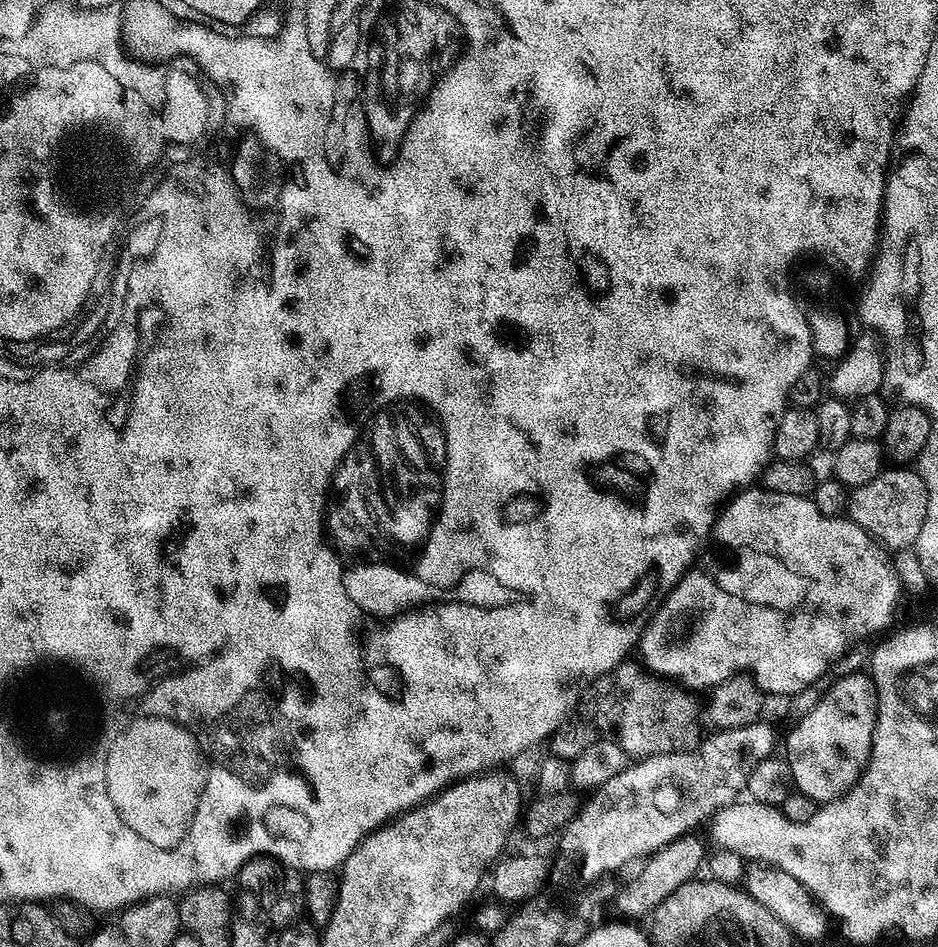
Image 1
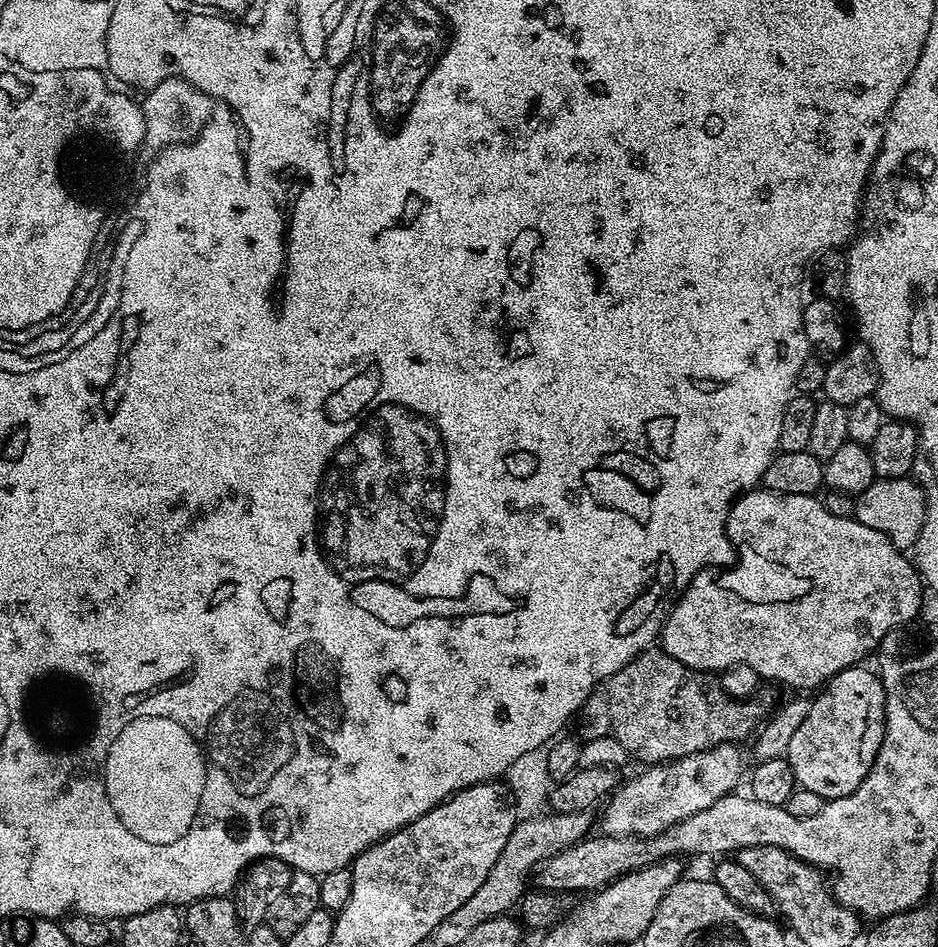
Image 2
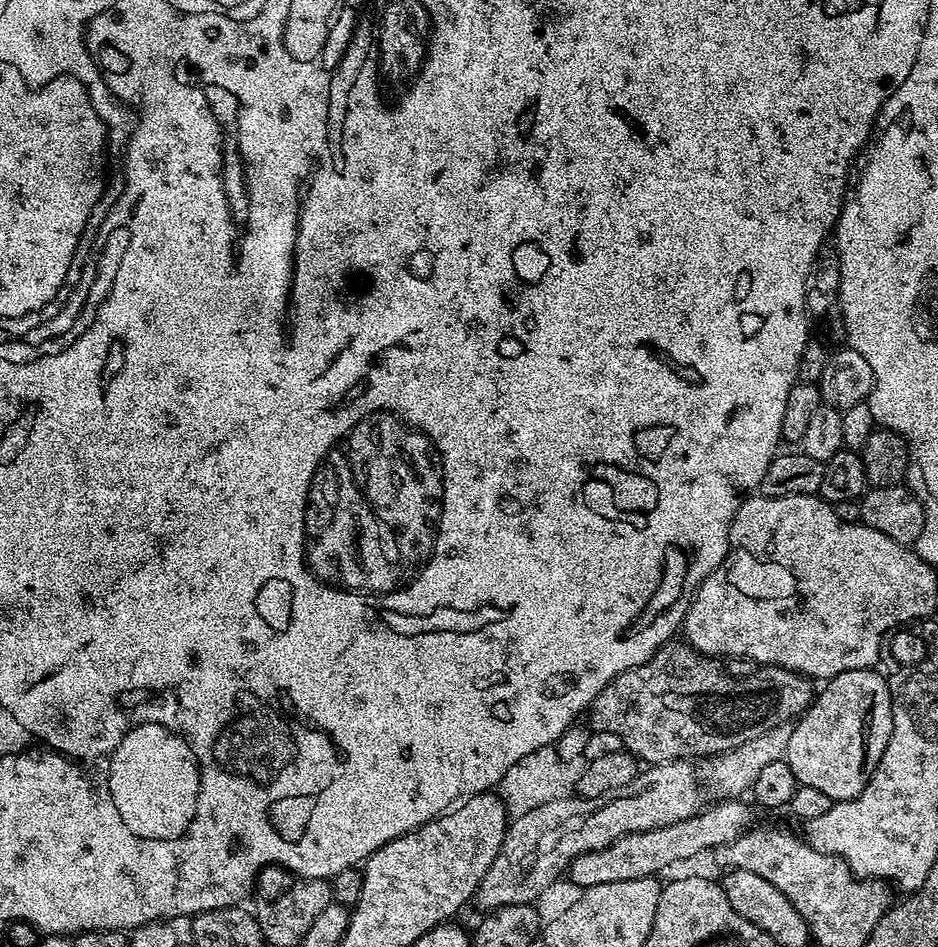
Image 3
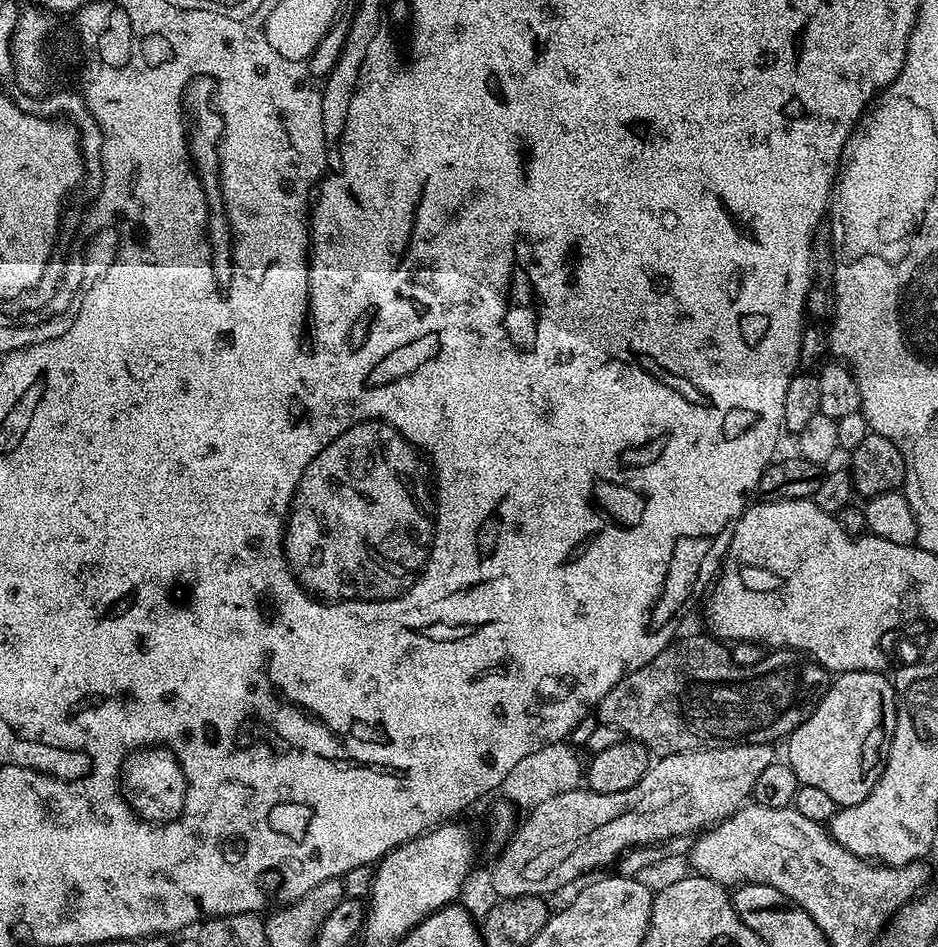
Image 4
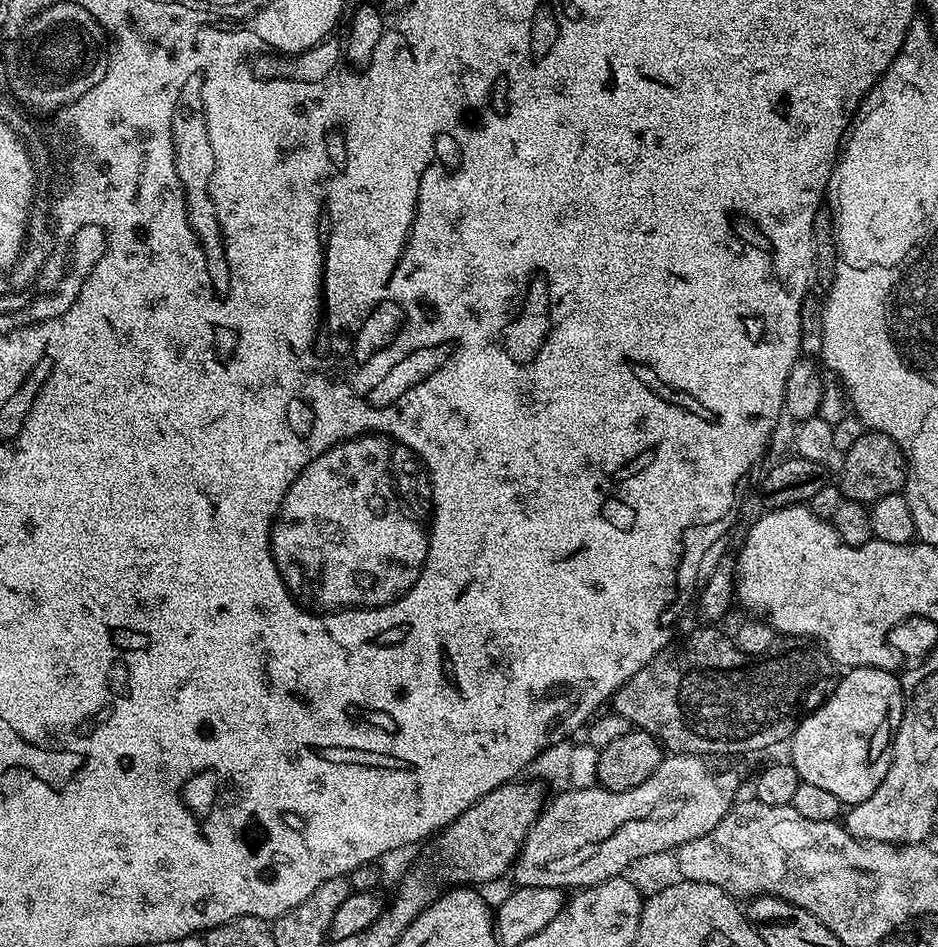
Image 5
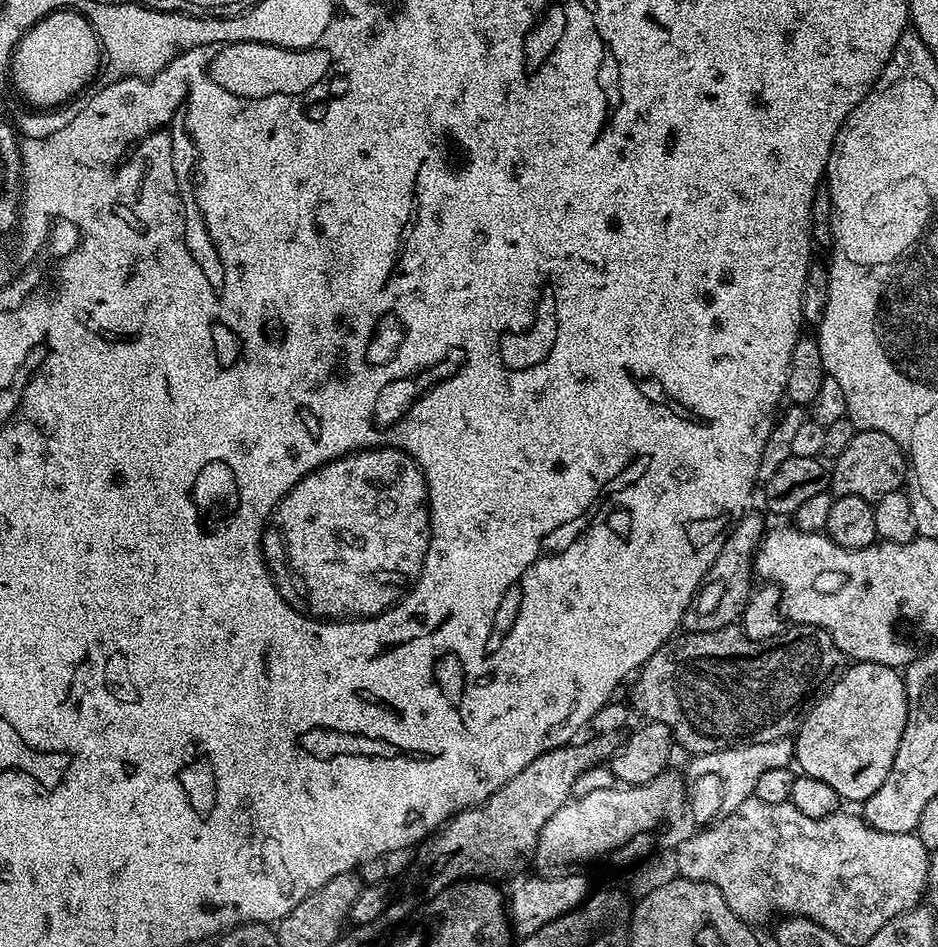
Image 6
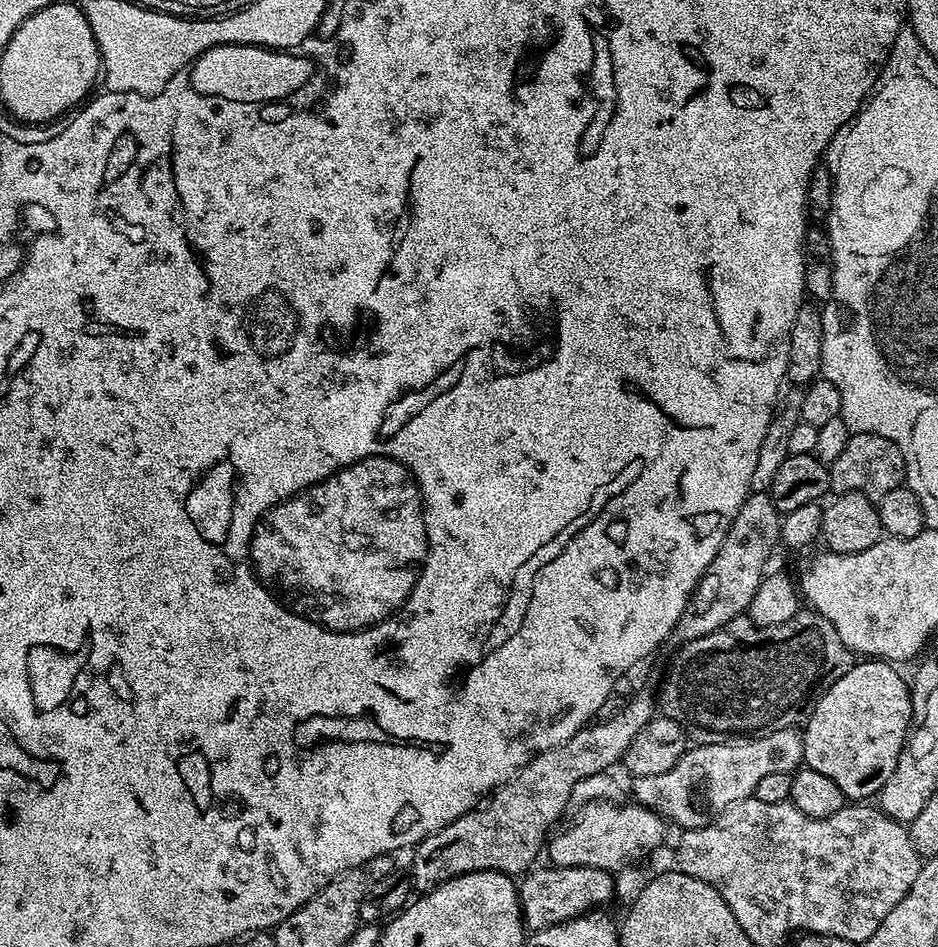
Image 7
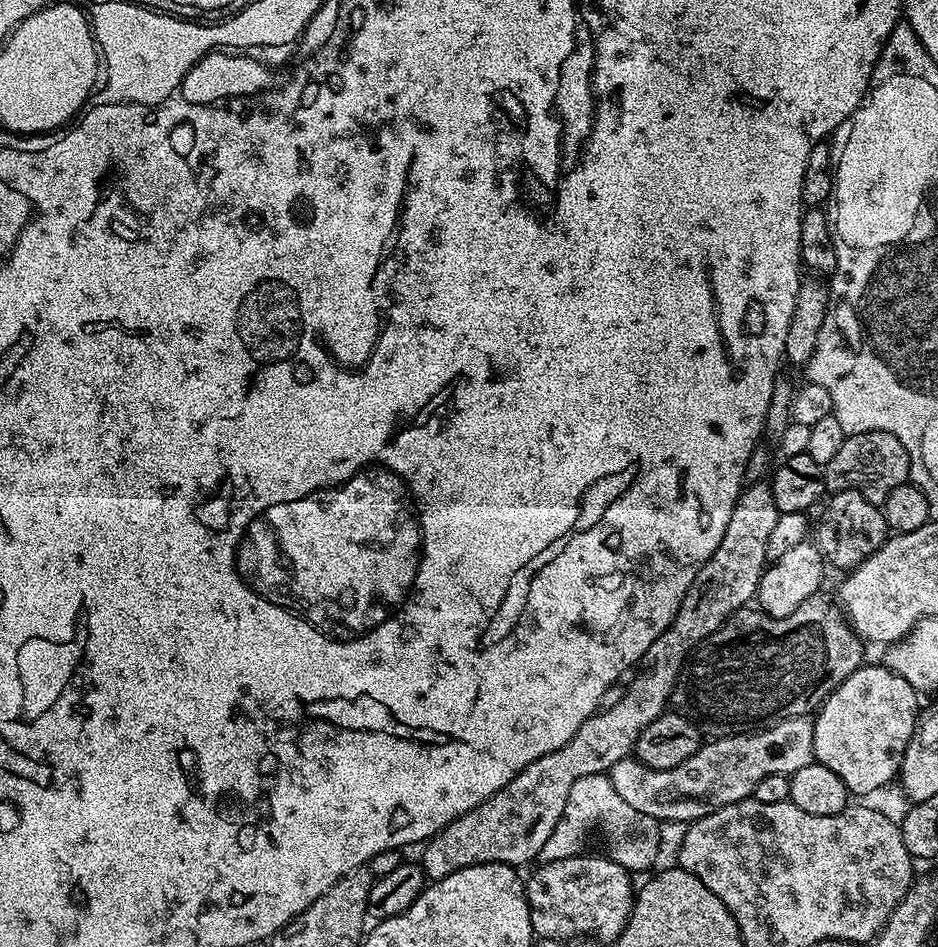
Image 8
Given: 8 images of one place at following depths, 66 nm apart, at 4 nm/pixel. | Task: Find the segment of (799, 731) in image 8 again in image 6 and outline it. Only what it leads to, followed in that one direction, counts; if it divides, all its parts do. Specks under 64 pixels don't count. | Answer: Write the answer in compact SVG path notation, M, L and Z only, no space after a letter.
M785 738L774 742L754 742L753 744L736 744L732 748L723 748L717 752L702 752L691 757L688 769L683 769L682 775L688 793L688 802L691 811L701 821L711 821L712 816L712 783L720 787L720 816L728 816L742 802L752 797L754 785L758 777L770 770L789 767L794 760L794 744L791 739Z

